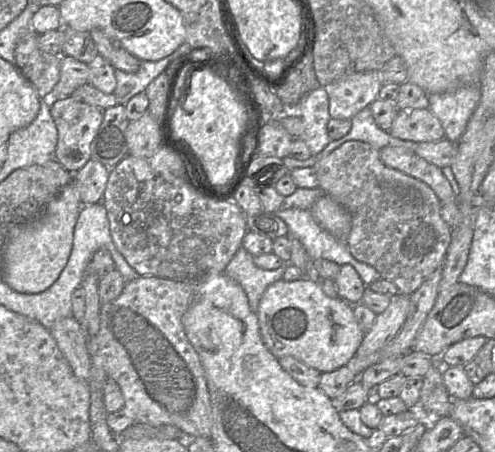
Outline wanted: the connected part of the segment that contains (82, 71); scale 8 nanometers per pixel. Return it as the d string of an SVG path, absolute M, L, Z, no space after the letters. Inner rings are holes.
M61 56L60 77L53 90L43 100L51 106L59 99L70 97L80 86L88 83L88 64L71 56Z

